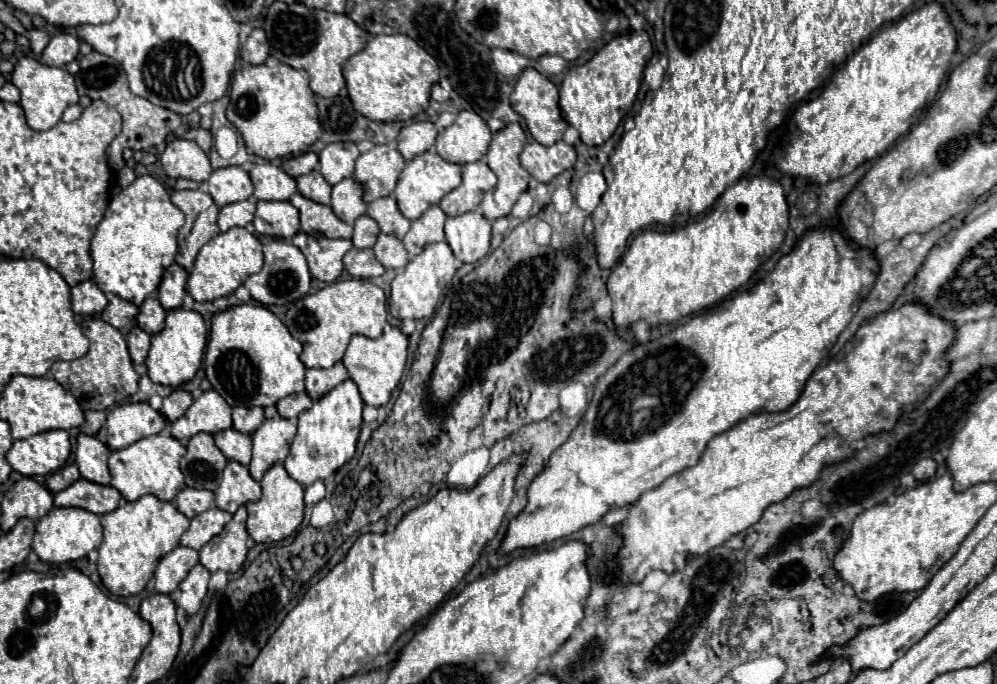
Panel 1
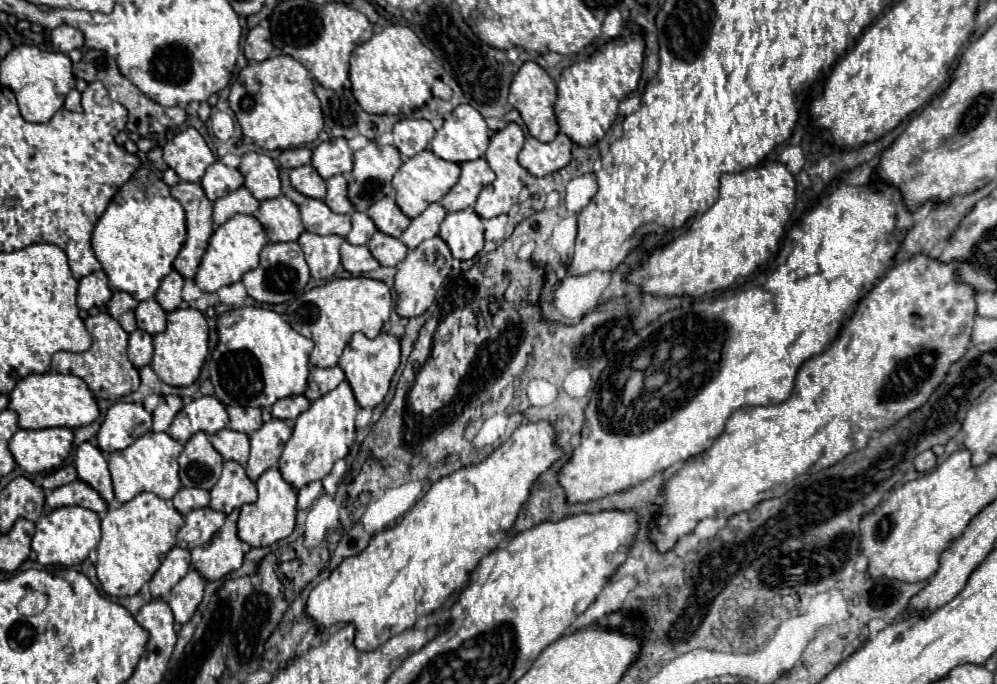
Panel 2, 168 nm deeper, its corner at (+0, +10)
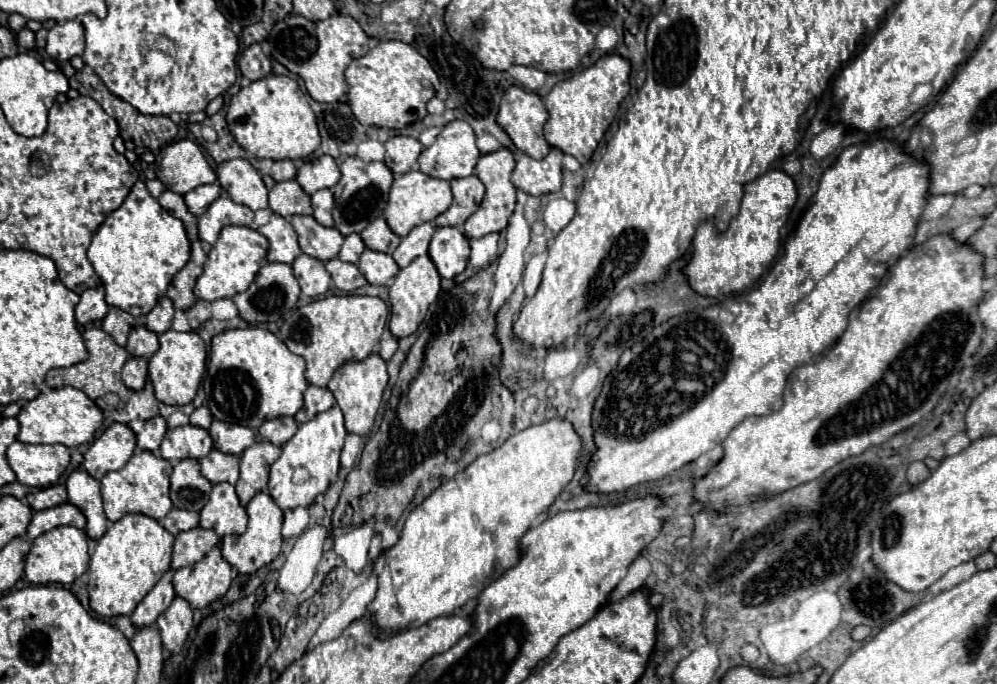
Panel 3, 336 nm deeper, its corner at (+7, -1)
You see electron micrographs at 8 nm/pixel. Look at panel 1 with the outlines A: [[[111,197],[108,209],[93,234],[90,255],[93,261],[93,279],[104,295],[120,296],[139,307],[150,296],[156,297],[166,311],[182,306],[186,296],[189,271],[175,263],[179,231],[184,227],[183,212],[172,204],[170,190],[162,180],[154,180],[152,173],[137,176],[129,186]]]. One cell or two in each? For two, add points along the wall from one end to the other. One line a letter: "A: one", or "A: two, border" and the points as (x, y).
A: two, border (174, 263), (163, 273), (154, 295)

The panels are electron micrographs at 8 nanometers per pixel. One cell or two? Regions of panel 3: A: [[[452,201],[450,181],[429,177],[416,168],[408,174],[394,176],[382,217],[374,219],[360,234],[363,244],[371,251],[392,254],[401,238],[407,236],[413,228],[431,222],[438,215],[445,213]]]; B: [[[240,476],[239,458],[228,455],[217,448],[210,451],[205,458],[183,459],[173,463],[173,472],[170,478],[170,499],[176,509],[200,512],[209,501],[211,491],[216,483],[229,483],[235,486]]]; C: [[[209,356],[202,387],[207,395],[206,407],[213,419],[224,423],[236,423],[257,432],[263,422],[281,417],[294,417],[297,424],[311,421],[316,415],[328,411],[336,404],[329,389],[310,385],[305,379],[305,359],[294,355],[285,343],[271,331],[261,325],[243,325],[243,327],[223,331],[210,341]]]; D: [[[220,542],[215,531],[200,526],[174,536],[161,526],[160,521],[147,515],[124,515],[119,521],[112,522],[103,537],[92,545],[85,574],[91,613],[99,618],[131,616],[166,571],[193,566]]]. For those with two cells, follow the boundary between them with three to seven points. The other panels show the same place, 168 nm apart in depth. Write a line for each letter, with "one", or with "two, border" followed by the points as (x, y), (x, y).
A: two, border (382, 215), (386, 224), (400, 238)
B: two, border (198, 460), (200, 472), (214, 485)
C: two, border (309, 384), (303, 392), (303, 404), (294, 416)
D: two, border (175, 536), (171, 552), (171, 569)

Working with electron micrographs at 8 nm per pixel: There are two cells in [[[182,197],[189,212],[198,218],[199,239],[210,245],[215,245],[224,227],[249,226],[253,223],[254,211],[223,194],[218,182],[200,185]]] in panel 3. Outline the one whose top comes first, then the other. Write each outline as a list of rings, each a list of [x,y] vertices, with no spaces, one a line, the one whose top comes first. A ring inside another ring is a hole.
[[[215,182],[213,184],[200,185],[185,193],[182,197],[189,212],[198,218],[201,217],[202,212],[206,211],[206,208],[209,208],[209,204],[213,203],[214,199],[219,198],[220,195],[223,195],[223,190],[218,182]]]
[[[220,195],[198,217],[197,231],[200,240],[215,245],[219,232],[228,225],[249,226],[253,223],[254,211],[235,203],[228,195]]]

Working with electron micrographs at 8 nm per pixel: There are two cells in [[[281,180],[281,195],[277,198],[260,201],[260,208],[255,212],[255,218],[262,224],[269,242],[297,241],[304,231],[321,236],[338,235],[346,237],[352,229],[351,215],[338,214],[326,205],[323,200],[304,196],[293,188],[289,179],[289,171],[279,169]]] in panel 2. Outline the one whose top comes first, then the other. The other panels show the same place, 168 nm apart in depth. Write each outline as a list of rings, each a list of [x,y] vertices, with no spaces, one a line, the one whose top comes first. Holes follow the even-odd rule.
[[[279,169],[281,195],[288,197],[299,209],[305,231],[321,236],[338,235],[346,237],[352,229],[351,215],[338,214],[326,205],[323,200],[304,196],[293,188],[289,179],[289,171]]]
[[[284,195],[260,201],[255,218],[262,224],[269,242],[297,241],[305,231],[298,207]]]

